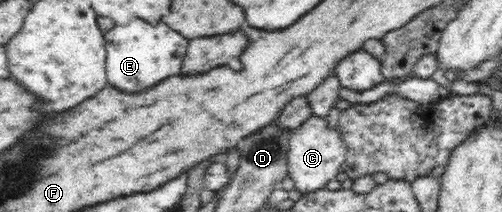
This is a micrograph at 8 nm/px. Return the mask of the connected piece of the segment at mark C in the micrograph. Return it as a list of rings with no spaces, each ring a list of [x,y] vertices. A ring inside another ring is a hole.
[[[313,115],[297,130],[293,130],[293,135],[288,142],[288,176],[293,179],[295,188],[302,195],[317,192],[324,189],[329,181],[335,179],[337,174],[341,172],[346,155],[347,146],[344,144],[340,134],[336,130],[329,128],[327,119]]]

